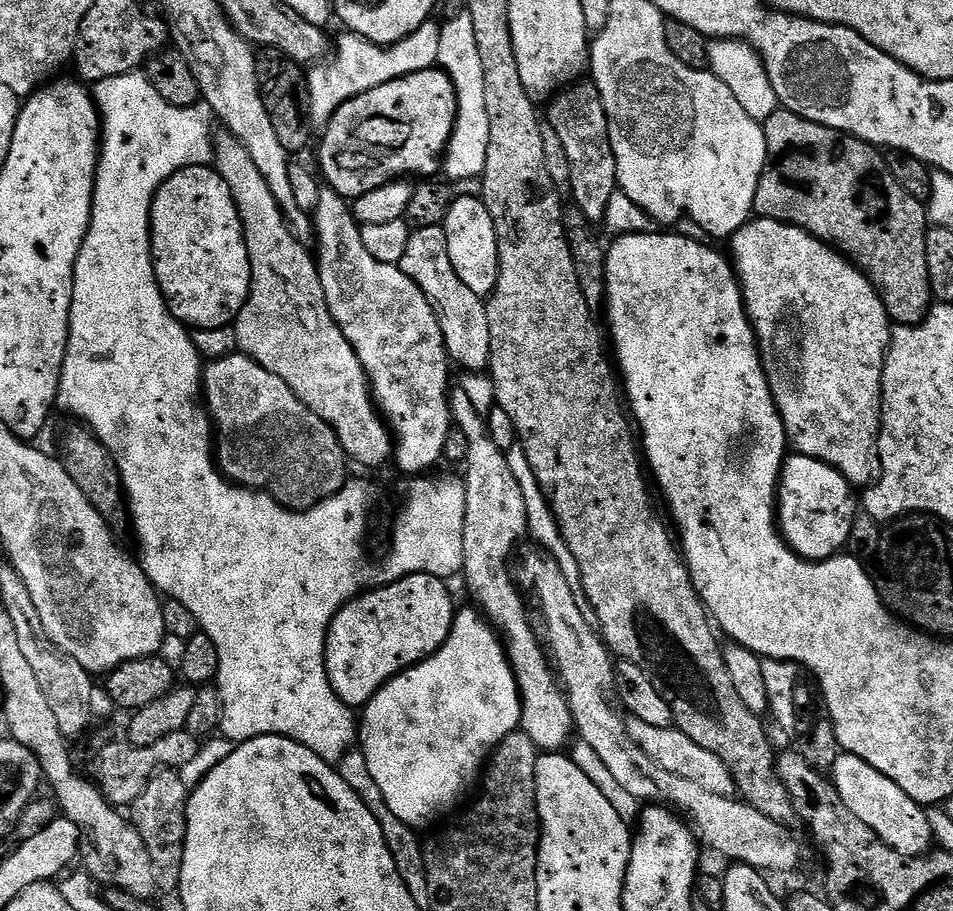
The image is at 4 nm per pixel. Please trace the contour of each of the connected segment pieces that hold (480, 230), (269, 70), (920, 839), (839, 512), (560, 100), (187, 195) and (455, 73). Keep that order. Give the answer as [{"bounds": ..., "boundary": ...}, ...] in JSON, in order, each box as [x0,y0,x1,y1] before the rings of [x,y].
[{"bounds":[443,196,500,298],"boundary":[[[469,196],[455,197],[450,206],[450,214],[444,219],[443,230],[446,234],[446,246],[450,250],[450,262],[454,262],[454,274],[474,290],[481,298],[492,295],[498,282],[500,255],[498,238],[490,210],[486,210],[483,199],[475,200]]]},{"bounds":[256,48,313,154],"boundary":[[[260,48],[256,52],[256,77],[262,94],[262,106],[270,114],[270,123],[278,134],[278,142],[290,154],[304,152],[312,140],[313,125],[308,114],[308,78],[305,69],[294,63],[282,50]]]},{"bounds":[830,754,934,856],"boundary":[[[841,754],[834,762],[830,773],[832,785],[838,790],[846,810],[854,814],[854,818],[862,818],[874,834],[886,846],[898,850],[903,856],[922,856],[933,847],[934,839],[928,821],[928,813],[902,786],[890,782],[886,774],[874,770],[862,758],[851,754]]]},{"bounds":[778,454,858,560],"boundary":[[[792,454],[780,469],[778,528],[789,548],[804,560],[829,560],[847,545],[852,520],[858,514],[858,496],[838,470],[821,460]]]},{"bounds":[546,82,618,222],"boundary":[[[577,82],[557,92],[547,108],[546,123],[558,134],[566,150],[566,159],[570,162],[571,203],[591,222],[603,221],[610,194],[618,190],[618,185],[608,119],[596,85],[591,82]]]},{"bounds":[152,167,250,330],"boundary":[[[215,167],[184,168],[156,192],[152,199],[152,265],[166,306],[175,320],[192,330],[226,328],[235,321],[250,294],[250,258],[230,186],[226,186]]]},{"bounds":[437,10,490,181],"boundary":[[[467,10],[461,11],[440,30],[437,65],[447,74],[450,82],[454,82],[456,91],[456,125],[448,140],[446,155],[442,160],[442,172],[449,181],[479,180],[486,170],[486,150],[490,146],[490,118],[486,114],[486,78],[482,78],[482,58],[478,55],[478,42],[474,42],[474,22],[470,22]]]}]

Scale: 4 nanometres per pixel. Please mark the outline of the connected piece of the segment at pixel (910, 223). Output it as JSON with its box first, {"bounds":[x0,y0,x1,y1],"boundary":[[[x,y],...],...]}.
{"bounds":[754,110,934,325],"boundary":[[[787,110],[770,114],[763,126],[768,161],[754,198],[755,215],[793,224],[851,260],[876,287],[893,325],[922,323],[934,297],[930,290],[930,274],[926,270],[926,234],[930,221],[921,197],[919,200],[911,196],[896,181],[895,174],[880,157],[883,156],[881,149],[874,144],[818,122],[810,122],[806,117]]]}

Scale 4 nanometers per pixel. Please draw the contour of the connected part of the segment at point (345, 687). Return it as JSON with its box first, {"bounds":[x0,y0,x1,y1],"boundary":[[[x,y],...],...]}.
{"bounds":[324,572,454,710],"boundary":[[[419,572],[413,576],[403,576],[393,584],[373,587],[338,610],[338,614],[332,619],[332,625],[328,627],[324,665],[334,694],[338,694],[345,706],[353,710],[363,709],[372,695],[393,676],[428,659],[444,645],[454,619],[452,596],[444,584],[447,583],[441,577],[432,576],[429,572]]]}

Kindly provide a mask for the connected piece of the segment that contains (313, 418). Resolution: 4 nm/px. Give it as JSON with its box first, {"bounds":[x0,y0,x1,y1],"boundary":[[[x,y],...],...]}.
{"bounds":[202,354,350,512],"boundary":[[[233,354],[204,364],[202,400],[214,425],[218,439],[214,444],[214,456],[218,467],[233,485],[267,492],[284,508],[293,512],[305,512],[326,498],[336,496],[350,479],[350,461],[344,455],[334,430],[278,374],[270,374],[258,362],[243,354]]]}

